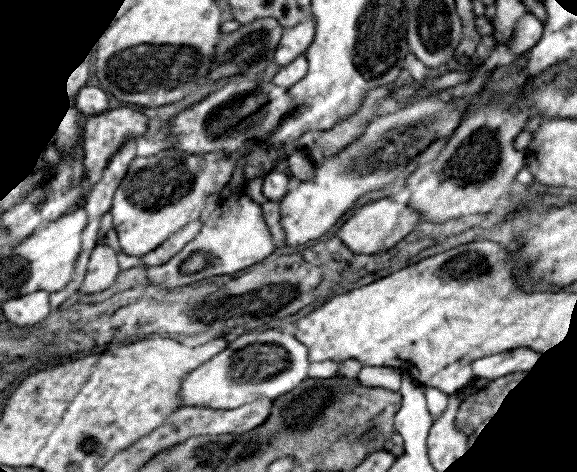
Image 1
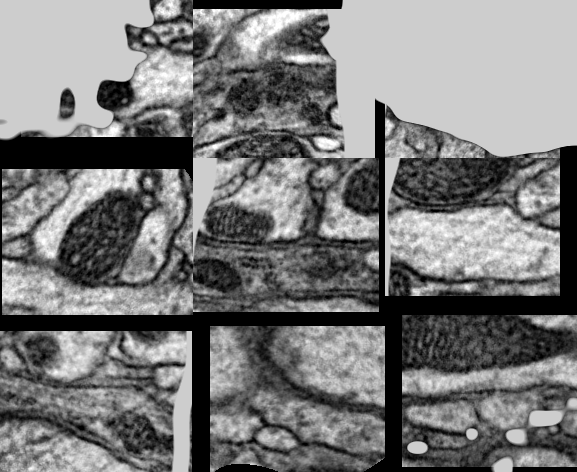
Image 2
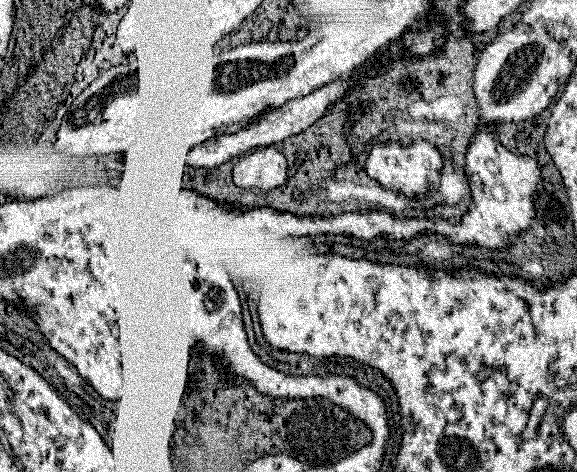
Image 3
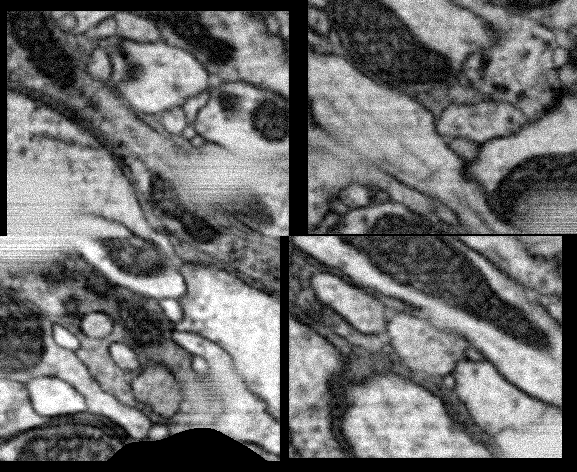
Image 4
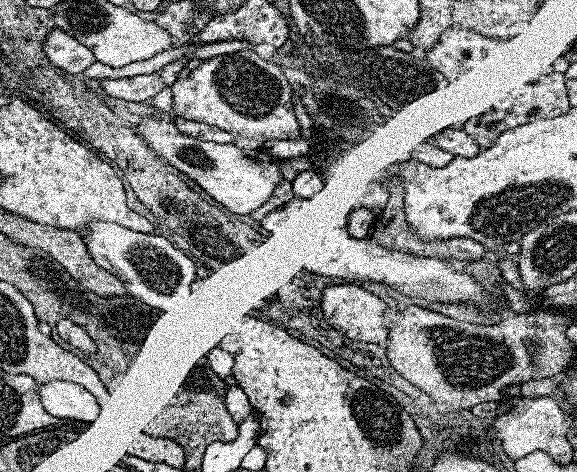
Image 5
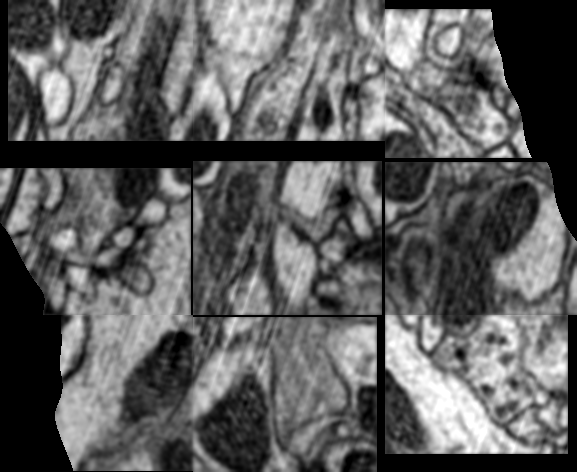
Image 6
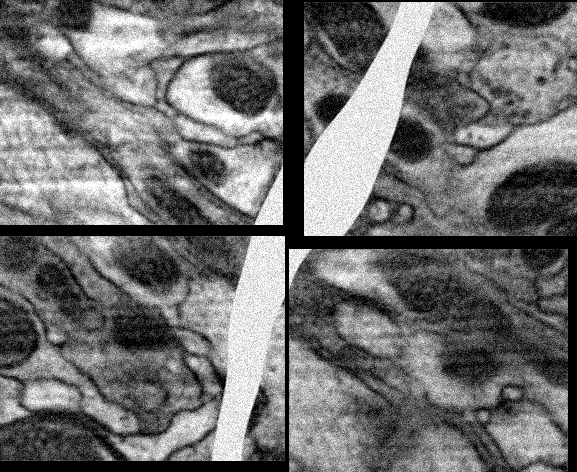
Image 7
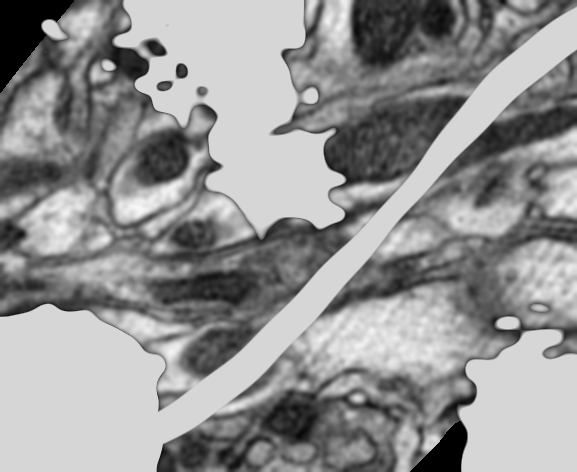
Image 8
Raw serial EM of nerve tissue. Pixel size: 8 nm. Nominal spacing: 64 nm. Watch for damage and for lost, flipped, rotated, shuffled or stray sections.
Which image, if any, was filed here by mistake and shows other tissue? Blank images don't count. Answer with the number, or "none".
3

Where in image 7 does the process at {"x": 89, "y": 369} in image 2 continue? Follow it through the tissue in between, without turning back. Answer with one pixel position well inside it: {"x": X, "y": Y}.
{"x": 113, "y": 39}

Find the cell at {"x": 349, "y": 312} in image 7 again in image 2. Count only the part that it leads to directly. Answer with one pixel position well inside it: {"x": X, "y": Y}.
{"x": 461, "y": 417}

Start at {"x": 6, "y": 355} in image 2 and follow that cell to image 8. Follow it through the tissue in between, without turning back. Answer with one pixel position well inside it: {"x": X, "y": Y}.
{"x": 9, "y": 262}

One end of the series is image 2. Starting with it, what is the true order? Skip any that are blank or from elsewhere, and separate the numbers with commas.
2, 4, 8, 7, 1, 5, 6

